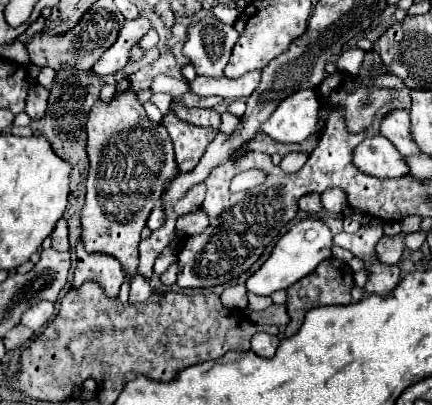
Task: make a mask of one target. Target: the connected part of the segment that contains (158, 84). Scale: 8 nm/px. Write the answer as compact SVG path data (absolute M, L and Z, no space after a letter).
M155 76L153 82L151 82L151 90L153 92L165 92L169 96L181 96L185 92L189 92L189 86L185 80L177 80L177 78L171 78L171 76Z

